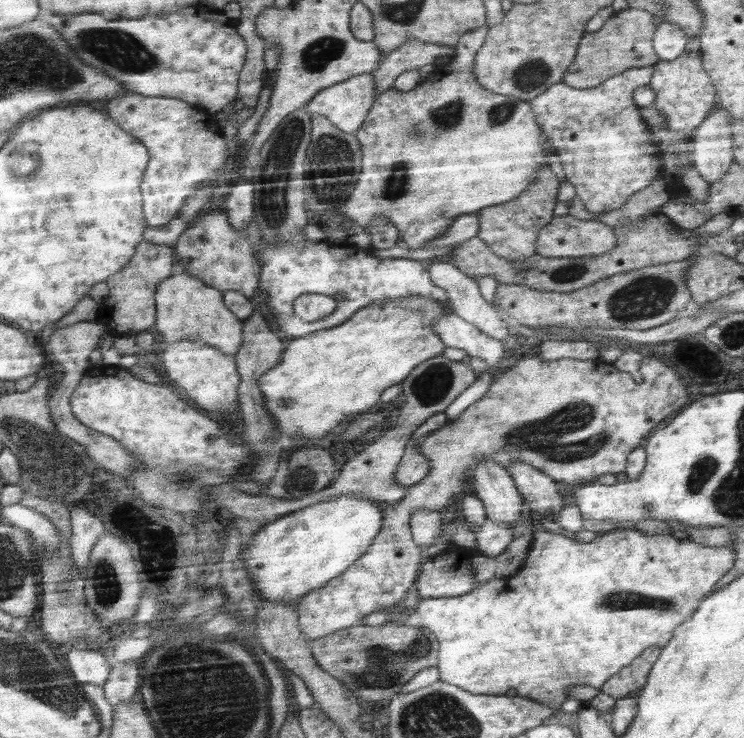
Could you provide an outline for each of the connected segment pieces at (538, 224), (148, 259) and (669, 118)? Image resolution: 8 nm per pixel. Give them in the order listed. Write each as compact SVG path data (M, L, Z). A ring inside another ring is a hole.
M550 168L541 169L538 171L538 180L518 194L518 197L478 210L476 215L480 222L480 231L477 233L477 238L484 240L494 254L504 259L520 261L532 257L537 253L537 235L552 221L558 188L560 182L556 180Z
M142 241L128 264L106 281L109 294L101 302L95 322L104 324L113 335L153 330L157 322L157 287L176 271L175 258L173 246Z
M684 50L678 58L670 62L659 60L654 65L654 74L649 86L655 92L652 106L662 113L667 130L675 131L690 143L690 138L709 117L717 102L716 85L704 69L700 52Z

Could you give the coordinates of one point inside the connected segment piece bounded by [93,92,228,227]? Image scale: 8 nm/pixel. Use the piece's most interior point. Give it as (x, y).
(188, 149)

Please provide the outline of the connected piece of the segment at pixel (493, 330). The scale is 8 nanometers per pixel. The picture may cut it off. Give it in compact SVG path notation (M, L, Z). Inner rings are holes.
M432 258L426 263L429 274L432 276L432 281L445 290L449 304L453 307L454 314L466 319L466 321L470 321L472 325L477 326L478 329L488 335L492 335L496 339L502 340L508 336L506 323L500 318L500 314L496 312L496 308L482 297L474 278L462 273L454 262L446 262L442 258Z

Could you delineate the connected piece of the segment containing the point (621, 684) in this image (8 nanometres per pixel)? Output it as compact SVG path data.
M650 646L630 665L610 677L599 689L615 699L624 698L634 690L644 689L650 669L660 656L661 650L658 646Z

